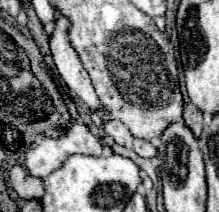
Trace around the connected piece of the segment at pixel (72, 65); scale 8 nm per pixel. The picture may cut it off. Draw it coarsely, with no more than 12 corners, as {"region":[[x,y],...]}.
{"region":[[59,16],[49,38],[55,66],[71,94],[91,110],[99,100],[75,48],[69,18]]}

